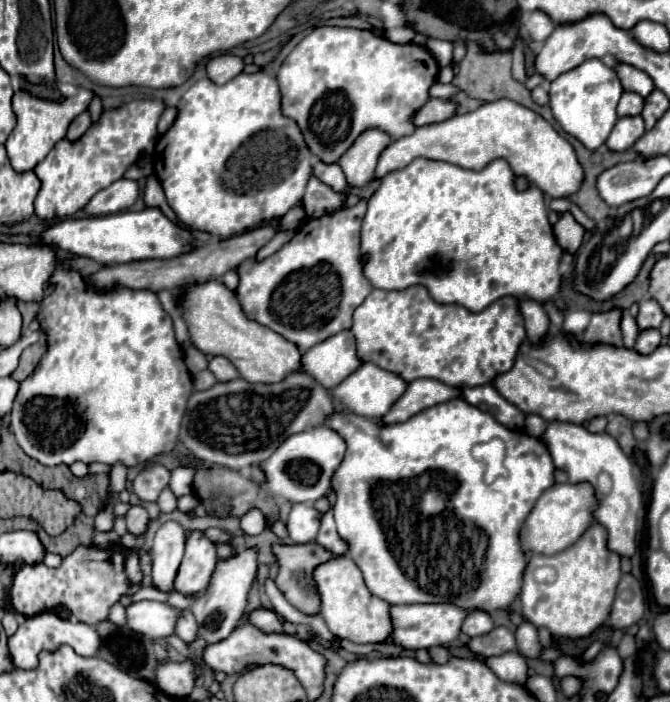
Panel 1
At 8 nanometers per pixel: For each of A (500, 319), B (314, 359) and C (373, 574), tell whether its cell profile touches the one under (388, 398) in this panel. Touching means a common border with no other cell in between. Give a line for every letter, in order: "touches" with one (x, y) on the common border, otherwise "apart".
A: touches (387, 371)
B: touches (347, 376)
C: touches (356, 413)

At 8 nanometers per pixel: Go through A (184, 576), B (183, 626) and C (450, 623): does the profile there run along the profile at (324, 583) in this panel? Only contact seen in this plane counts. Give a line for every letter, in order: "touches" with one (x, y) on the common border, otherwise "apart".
A: apart
B: apart
C: touches (392, 622)

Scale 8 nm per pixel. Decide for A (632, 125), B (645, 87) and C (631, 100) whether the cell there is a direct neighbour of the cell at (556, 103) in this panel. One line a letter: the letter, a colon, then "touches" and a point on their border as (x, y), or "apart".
A: touches (611, 130)
B: touches (618, 77)
C: touches (617, 104)

